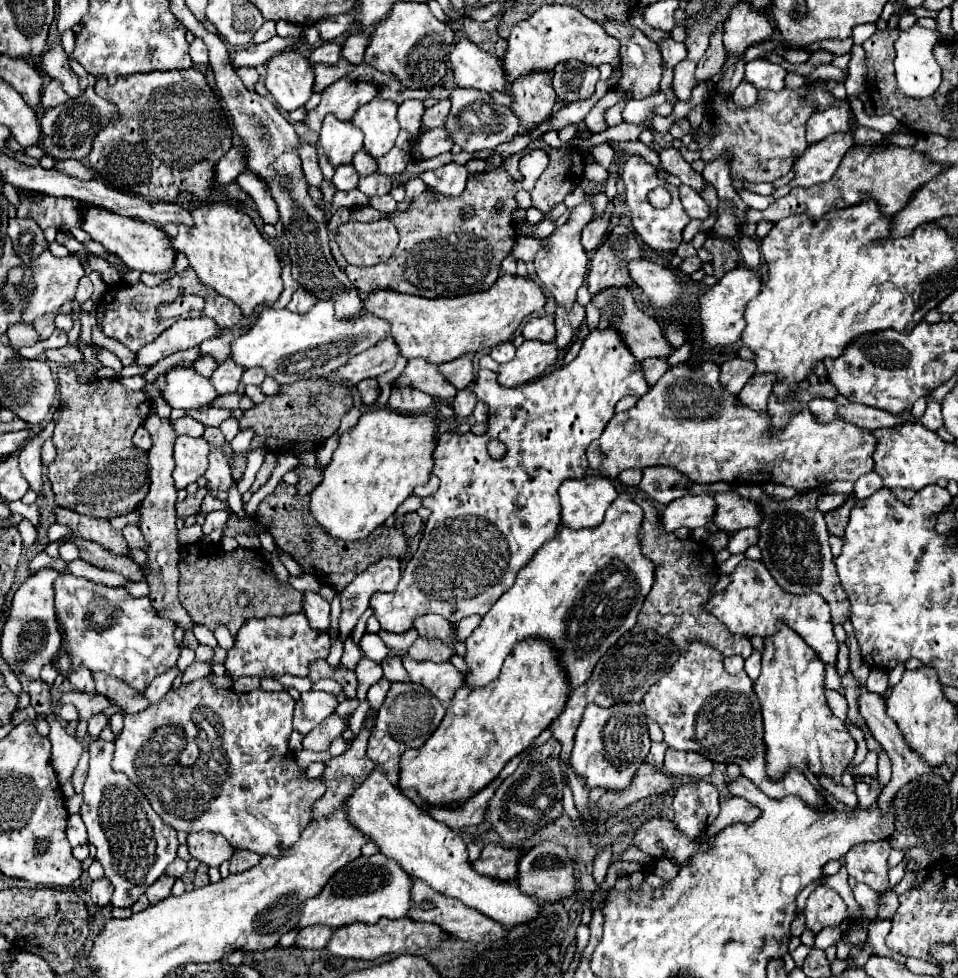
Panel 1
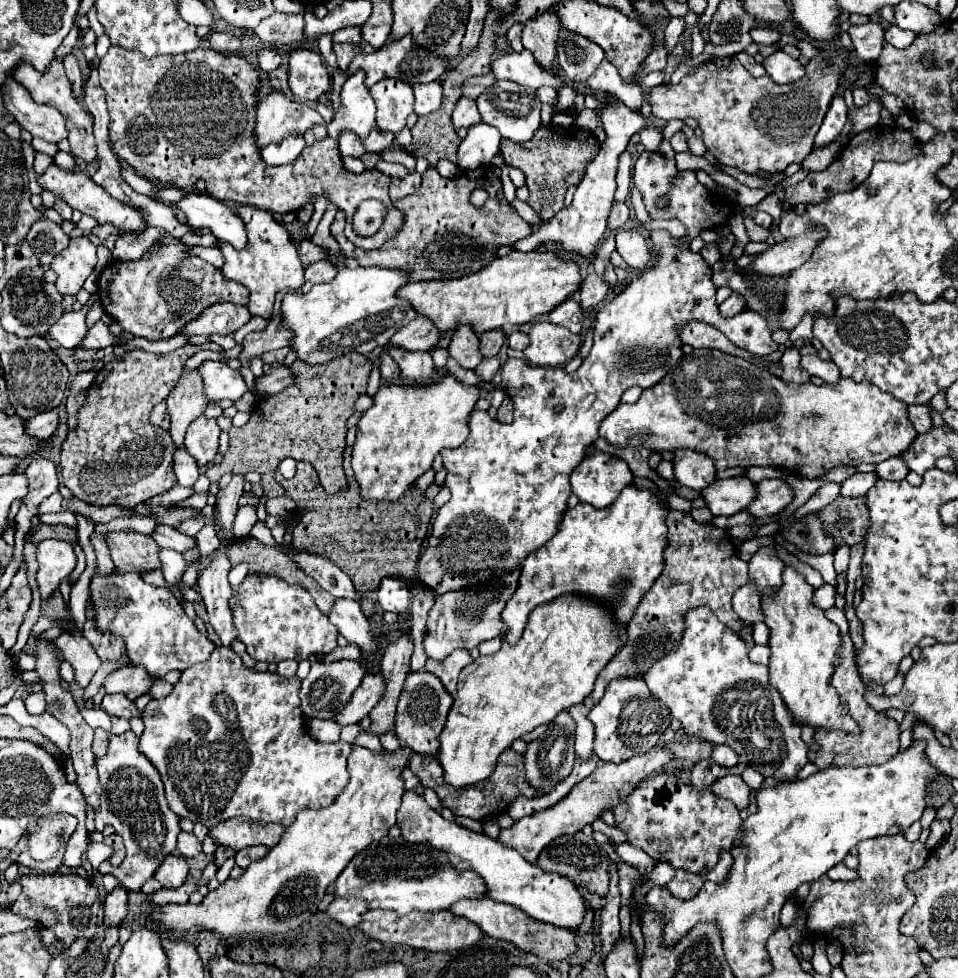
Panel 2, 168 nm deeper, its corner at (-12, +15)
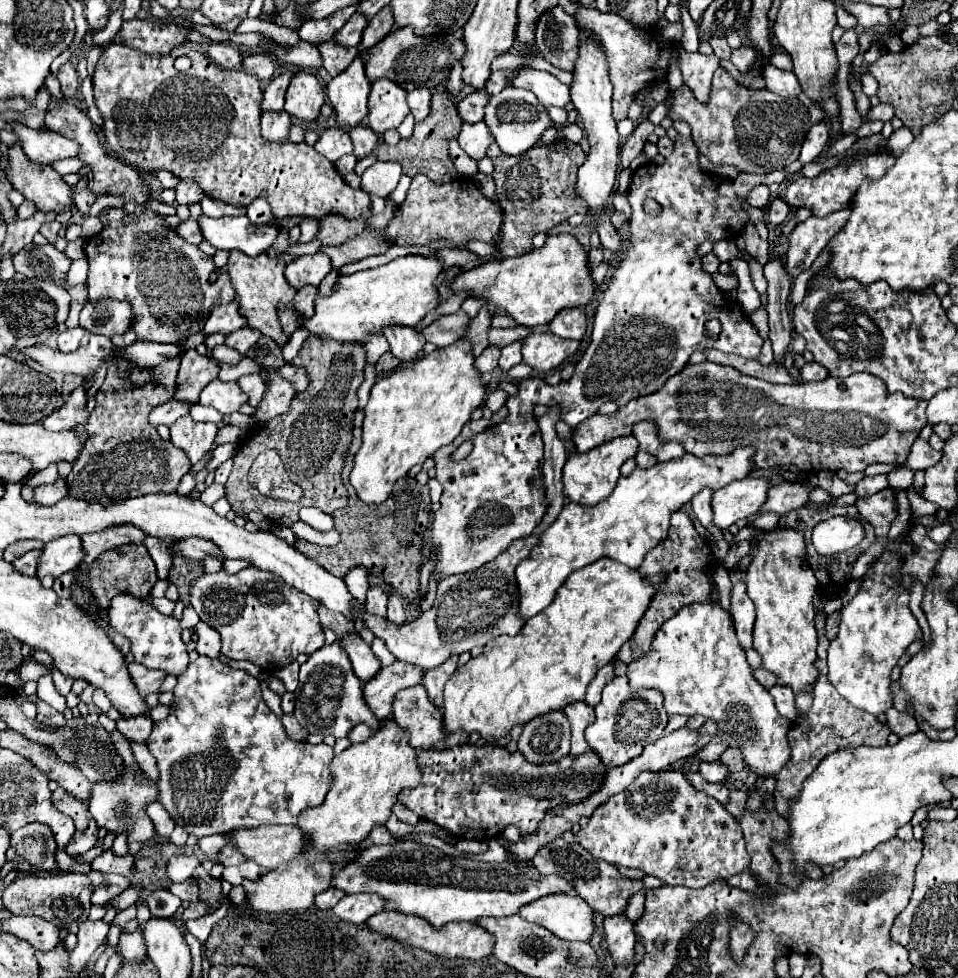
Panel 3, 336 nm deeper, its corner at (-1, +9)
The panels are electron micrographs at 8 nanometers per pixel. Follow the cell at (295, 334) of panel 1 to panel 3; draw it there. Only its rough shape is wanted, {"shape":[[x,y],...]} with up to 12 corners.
{"shape":[[439,255],[341,275],[301,321],[311,335],[367,343],[417,325],[441,295]]}

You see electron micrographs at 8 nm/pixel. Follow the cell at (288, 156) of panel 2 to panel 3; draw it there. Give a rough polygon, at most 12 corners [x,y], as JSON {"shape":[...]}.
{"shape":[[263,111],[265,139],[287,139],[291,117],[285,111]]}

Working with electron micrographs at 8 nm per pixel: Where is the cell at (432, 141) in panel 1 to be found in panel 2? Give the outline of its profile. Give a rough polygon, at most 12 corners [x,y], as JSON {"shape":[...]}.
{"shape":[[460,97],[452,127],[470,129],[480,123],[476,101]]}

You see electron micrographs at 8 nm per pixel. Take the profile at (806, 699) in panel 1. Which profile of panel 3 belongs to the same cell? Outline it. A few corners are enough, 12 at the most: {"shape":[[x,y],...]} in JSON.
{"shape":[[797,529],[755,537],[753,649],[795,693],[817,679],[817,579]]}

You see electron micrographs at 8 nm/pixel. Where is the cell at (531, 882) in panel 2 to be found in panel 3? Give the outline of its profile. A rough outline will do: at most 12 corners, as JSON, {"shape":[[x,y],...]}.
{"shape":[[547,895],[519,915],[563,941],[589,941],[593,909],[579,895]]}

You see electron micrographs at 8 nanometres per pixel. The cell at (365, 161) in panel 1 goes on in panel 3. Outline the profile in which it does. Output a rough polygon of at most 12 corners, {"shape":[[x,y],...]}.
{"shape":[[365,125],[351,127],[349,135],[355,145],[353,155],[363,159],[373,153],[375,135]]}

